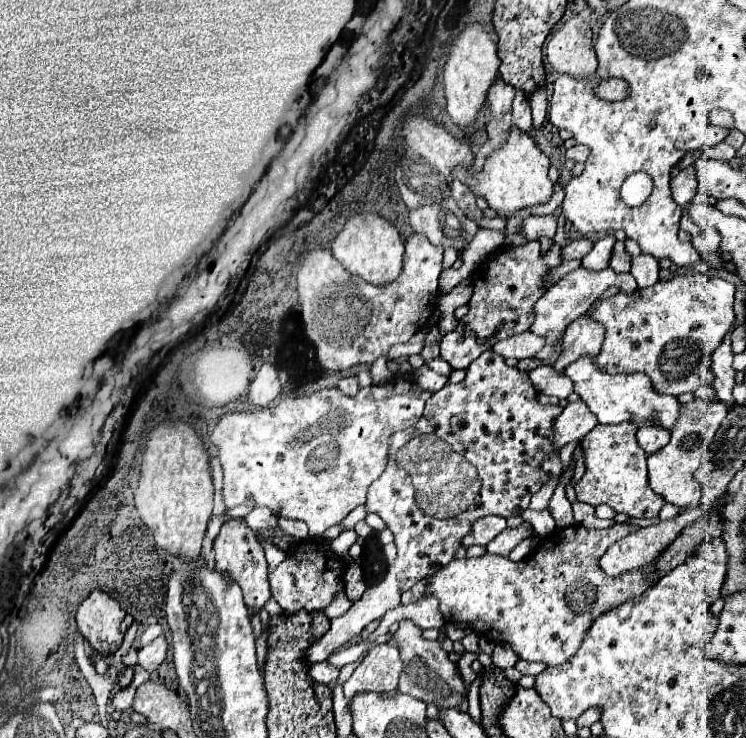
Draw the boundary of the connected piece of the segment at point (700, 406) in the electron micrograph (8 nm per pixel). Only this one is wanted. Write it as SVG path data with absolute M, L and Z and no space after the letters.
M695 399L681 407L681 417L679 417L677 425L671 429L671 441L661 451L649 455L649 459L647 459L649 485L667 503L673 503L683 509L697 505L697 501L701 497L701 485L697 485L695 471L701 465L701 455L703 455L705 447L711 443L715 431L719 429L719 425L727 417L727 413L729 413L729 407L725 407L721 401Z

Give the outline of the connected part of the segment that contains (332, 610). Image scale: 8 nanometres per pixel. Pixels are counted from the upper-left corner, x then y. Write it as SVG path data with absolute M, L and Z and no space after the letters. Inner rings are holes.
M341 593L341 595L337 595L337 597L333 599L333 603L325 609L325 615L327 615L329 619L341 617L349 607L351 607L351 601L345 597L345 593Z

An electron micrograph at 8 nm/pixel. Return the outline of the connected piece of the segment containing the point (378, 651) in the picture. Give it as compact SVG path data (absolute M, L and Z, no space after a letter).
M383 643L383 645L373 645L365 659L359 663L355 673L345 681L343 691L345 691L345 701L347 709L351 709L353 695L357 693L367 693L367 691L377 691L377 693L387 693L397 689L399 675L401 675L401 659L399 659L399 649Z

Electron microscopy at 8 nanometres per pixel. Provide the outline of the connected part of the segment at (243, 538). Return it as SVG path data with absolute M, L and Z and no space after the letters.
M233 519L229 523L223 523L221 533L215 539L213 551L215 551L217 571L223 573L223 577L229 583L237 583L243 589L243 599L245 599L245 605L249 607L249 611L253 615L259 613L263 609L263 605L271 599L271 591L269 591L269 579L267 579L265 553L263 553L261 543L257 541L255 533L241 519Z

